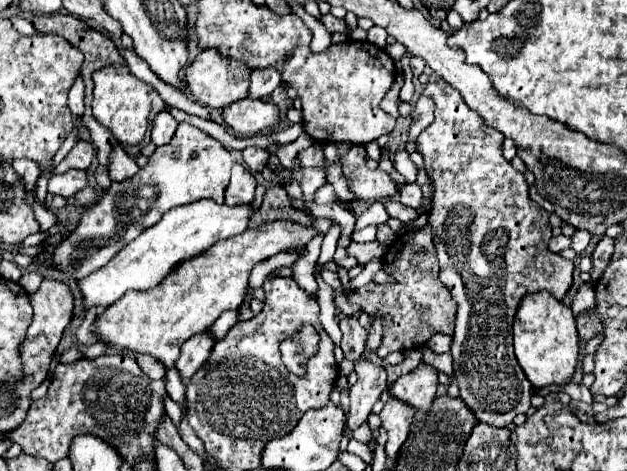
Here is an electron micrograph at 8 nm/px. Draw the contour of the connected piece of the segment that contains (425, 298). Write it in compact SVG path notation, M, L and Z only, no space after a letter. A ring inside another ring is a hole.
M427 224L425 228L419 230L407 230L401 234L385 252L383 256L383 270L393 274L399 282L395 288L385 288L369 282L353 291L350 296L341 293L335 297L335 305L346 315L352 315L362 309L365 312L381 312L383 316L383 342L377 350L379 358L385 358L387 354L399 350L399 352L409 352L413 348L423 346L433 334L443 332L443 334L453 334L453 322L455 322L455 312L457 306L449 294L449 290L439 282L439 262L437 262L437 252L433 246L433 228ZM417 250L425 250L427 256L419 264L411 264L411 256Z

